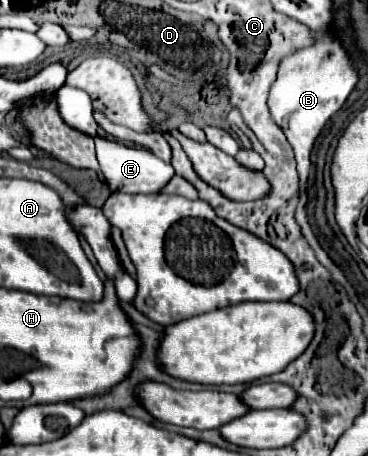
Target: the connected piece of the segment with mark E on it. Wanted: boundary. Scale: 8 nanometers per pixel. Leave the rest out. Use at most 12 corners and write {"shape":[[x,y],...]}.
{"shape":[[102,138],[96,156],[110,190],[154,194],[174,176],[146,148]]}

